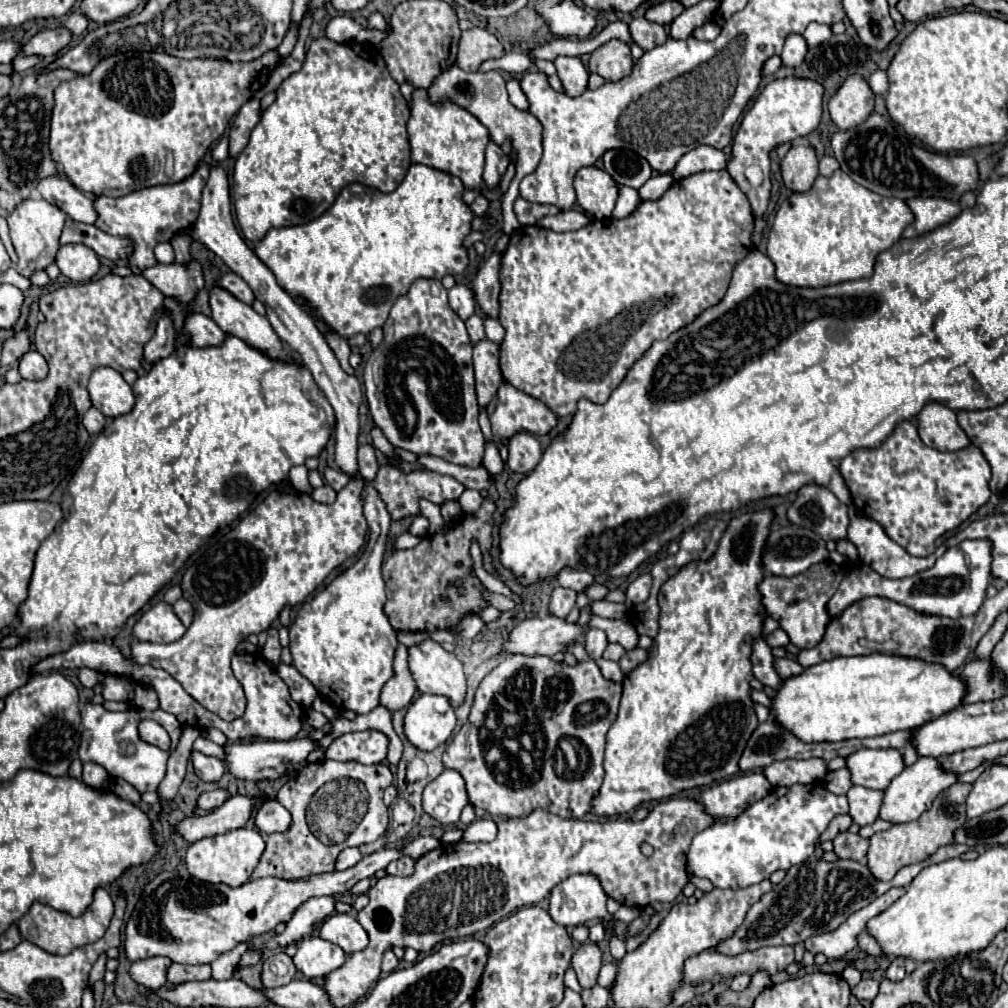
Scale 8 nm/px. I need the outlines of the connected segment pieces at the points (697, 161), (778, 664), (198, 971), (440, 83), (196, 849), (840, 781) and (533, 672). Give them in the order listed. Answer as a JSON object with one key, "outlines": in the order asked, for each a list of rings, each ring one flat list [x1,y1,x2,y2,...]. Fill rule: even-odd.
{"outlines":[[[698,146,680,158,676,168,672,170,672,176,674,180,682,180,702,170,724,170,726,166,728,166,728,156,722,150,710,146]],[[774,658,774,670,778,672,778,676,780,676,782,680,804,672,804,668,802,668,796,660,790,660,790,658]],[[172,964,168,968,168,984,182,984,190,980,210,980,210,966,190,966,190,964]],[[452,66,448,70,444,70,428,88,430,92,430,100,432,102,442,102,442,100,452,100,458,106,466,108,470,114,474,114,490,132,490,138,496,144,504,144,506,140,512,140,512,146,518,148,518,156,516,156,516,174,506,190,506,194,502,196,502,212,504,212,504,224,502,230,506,234,512,234,520,224,516,220,516,214,512,210,514,200,520,196,518,186,522,182,524,176,528,176,530,172,534,172,534,168,538,166,540,158,542,158,542,124,536,116,532,116,530,112,522,112,516,110,510,102,508,102,508,92,506,92,506,82,498,72,464,72,458,66]],[[236,828,226,834,216,834,212,838,202,838,198,842,190,844,186,850,186,856,184,856,184,864,190,872,190,876,194,876,198,880,212,882,212,884,224,882,230,886,242,886,244,882,248,882,250,874,258,866,264,848,266,848,266,844,256,828]],[[840,768,834,770,826,776,826,788,834,794,846,794,852,788,852,780,850,780,850,770,848,768]],[[508,654,478,686,474,706,470,712,468,724,454,736,444,752,444,766,458,770,468,788,470,804,486,810,492,816,506,818,524,818,532,810,542,808,550,814,562,818,580,818,590,812,590,800,598,792,604,778,604,744,606,732,614,724,618,706,622,696,622,684,608,680,602,676,598,664,594,660,578,662,576,666,568,666,564,662,554,662,548,656,524,656,524,654],[516,674,528,674,526,680],[570,740,570,766,562,758,560,742],[490,746,498,746,506,752,504,760,488,760]]]}

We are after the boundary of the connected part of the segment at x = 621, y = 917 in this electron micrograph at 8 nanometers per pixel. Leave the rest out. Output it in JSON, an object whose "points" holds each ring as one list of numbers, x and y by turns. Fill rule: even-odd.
{"points":[[620,906,620,908,612,914,612,918,618,920,618,922,630,922,634,916,638,916,638,910,636,910,636,908,630,908,630,906]]}

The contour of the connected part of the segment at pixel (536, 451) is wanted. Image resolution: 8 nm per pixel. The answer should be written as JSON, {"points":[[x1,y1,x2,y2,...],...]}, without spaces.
{"points":[[518,432,508,440,508,460,506,464,510,470,528,474,536,468,542,458,542,448,538,440,528,432]]}

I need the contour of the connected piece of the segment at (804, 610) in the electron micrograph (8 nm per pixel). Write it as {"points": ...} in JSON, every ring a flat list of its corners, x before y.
{"points":[[824,560,822,564,814,564,814,568,808,568,802,572,802,576,792,576,790,580,778,580,778,576,764,576,758,584,758,592,762,596,762,608,764,616,770,616,778,620,780,628,788,634,790,642,798,648,814,648,830,622,826,604,832,598,832,594,838,590,840,582,844,578,844,568]]}

